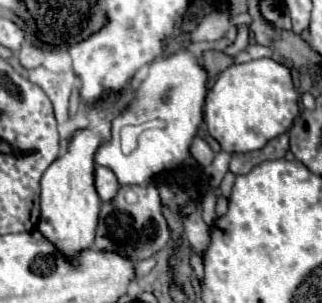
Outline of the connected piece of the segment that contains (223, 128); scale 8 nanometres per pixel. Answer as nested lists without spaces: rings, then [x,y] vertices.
[[[250,60],[226,68],[206,94],[204,122],[208,134],[226,152],[254,152],[268,140],[286,132],[298,116],[298,94],[292,84],[290,70],[270,60]]]

